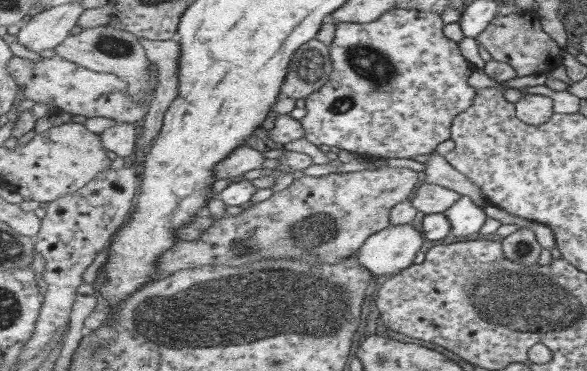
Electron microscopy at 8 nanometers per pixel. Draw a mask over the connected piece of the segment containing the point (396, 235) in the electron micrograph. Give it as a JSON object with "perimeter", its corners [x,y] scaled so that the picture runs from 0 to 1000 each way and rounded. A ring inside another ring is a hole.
{"perimeter":[[[712,598],[690,606],[668,606],[666,612],[634,633],[608,682],[615,693],[615,712],[629,722],[642,747],[666,741],[673,747],[680,733],[697,728],[710,698],[714,677],[724,677],[727,650]]]}

